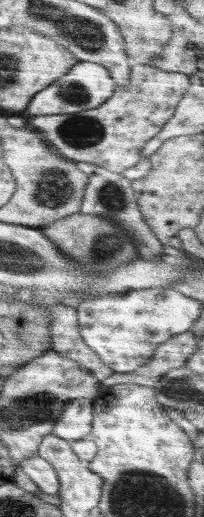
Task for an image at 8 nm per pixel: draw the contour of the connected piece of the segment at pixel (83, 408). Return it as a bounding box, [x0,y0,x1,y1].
[51,398,92,442]

